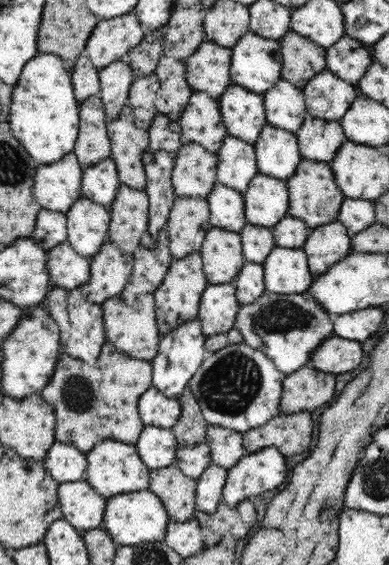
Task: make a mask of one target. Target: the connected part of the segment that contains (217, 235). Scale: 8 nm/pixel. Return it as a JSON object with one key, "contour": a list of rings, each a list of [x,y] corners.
{"contour":[[[220,228],[206,232],[200,254],[208,283],[230,284],[245,264],[239,233]]]}

